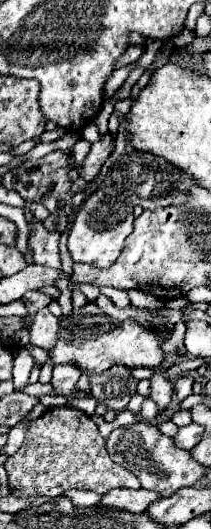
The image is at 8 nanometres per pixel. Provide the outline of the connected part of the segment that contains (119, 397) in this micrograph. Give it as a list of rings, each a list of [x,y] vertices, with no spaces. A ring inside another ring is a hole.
[[[115,365],[115,369],[107,369],[107,373],[91,373],[89,383],[91,395],[115,411],[127,407],[137,385],[137,381],[131,379],[129,369],[123,369],[123,365]]]

